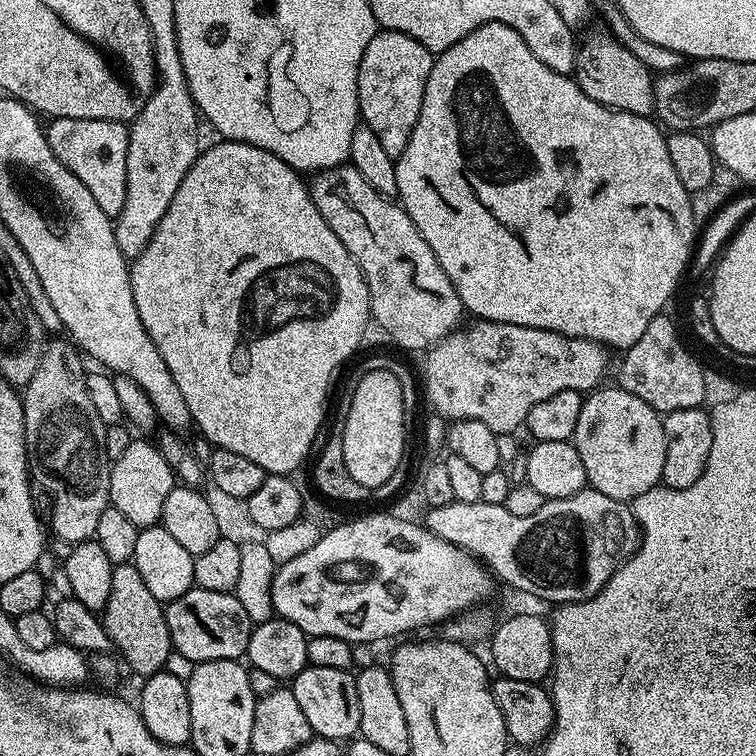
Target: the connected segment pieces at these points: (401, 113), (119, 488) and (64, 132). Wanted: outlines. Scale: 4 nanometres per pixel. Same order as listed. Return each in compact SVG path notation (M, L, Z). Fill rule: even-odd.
M387 30L377 31L374 38L370 38L370 46L366 46L366 54L362 54L362 62L358 66L358 102L360 103L360 120L374 130L374 134L386 150L394 158L406 150L406 142L410 142L410 134L420 117L422 110L422 94L426 94L426 78L430 78L433 53L422 46L422 42L414 42L401 32Z
M134 438L122 454L122 458L111 461L109 474L109 498L111 507L117 508L124 517L130 518L136 528L150 528L160 524L162 506L170 490L177 487L177 475L157 445L150 439Z
M55 118L47 125L46 135L54 158L90 190L102 214L115 218L126 202L127 123L119 120L91 120L90 118Z

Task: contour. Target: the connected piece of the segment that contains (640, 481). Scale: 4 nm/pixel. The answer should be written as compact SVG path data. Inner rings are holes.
M601 386L585 399L582 414L578 414L574 443L588 475L588 484L606 494L606 498L631 502L638 498L638 494L646 494L646 490L657 487L662 481L662 466L666 462L666 434L661 413L642 402L642 398L634 398L634 394L625 388Z

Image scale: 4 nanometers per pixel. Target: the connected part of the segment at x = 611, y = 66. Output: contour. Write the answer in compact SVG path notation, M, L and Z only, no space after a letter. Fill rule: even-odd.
M588 36L579 41L576 50L576 71L574 79L580 89L594 102L607 108L617 108L620 112L629 112L639 116L651 117L656 103L654 102L654 74L626 46L616 41L615 36Z

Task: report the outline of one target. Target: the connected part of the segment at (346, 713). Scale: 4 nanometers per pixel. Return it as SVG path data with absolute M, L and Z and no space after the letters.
M309 664L292 677L290 687L294 699L306 714L306 722L310 722L319 739L348 742L359 733L362 710L358 710L358 686L351 671L329 670L327 666Z

